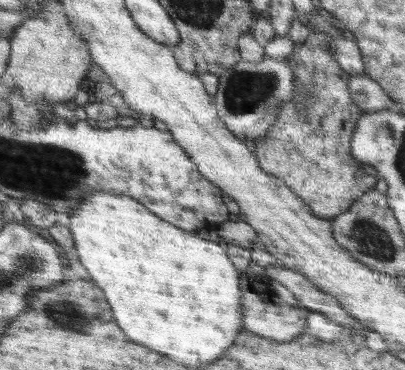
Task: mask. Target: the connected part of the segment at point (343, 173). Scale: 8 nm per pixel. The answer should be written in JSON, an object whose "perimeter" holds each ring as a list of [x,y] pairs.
{"perimeter":[[[312,28],[303,44],[294,44],[286,59],[294,70],[295,98],[282,104],[270,133],[255,139],[254,152],[263,171],[287,181],[316,216],[328,220],[349,211],[366,191],[375,191],[380,179],[379,171],[367,171],[367,163],[359,162],[351,151],[357,123],[366,112],[352,98],[351,75],[334,58],[330,39]]]}

